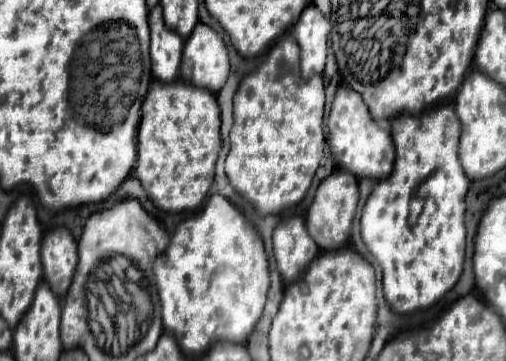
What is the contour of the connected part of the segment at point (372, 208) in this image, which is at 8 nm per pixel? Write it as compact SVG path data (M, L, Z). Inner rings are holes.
M452 106L436 108L436 114L402 114L392 120L396 164L386 180L374 184L362 212L360 228L366 248L382 268L384 298L390 310L398 314L430 308L454 288L462 274L466 250L464 198L470 180L466 180L458 160L458 136L460 124ZM418 186L426 194L426 202L418 224L408 226L410 198Z

